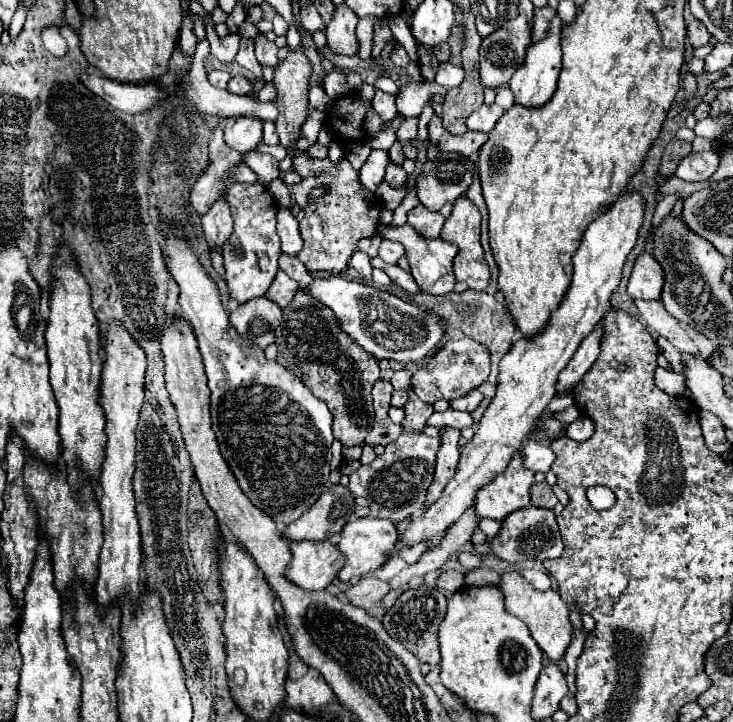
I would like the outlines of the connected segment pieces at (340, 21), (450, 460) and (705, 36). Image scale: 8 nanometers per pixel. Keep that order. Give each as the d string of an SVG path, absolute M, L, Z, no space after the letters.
M345 4L335 6L333 20L331 20L331 24L327 26L327 32L325 32L327 46L335 54L343 54L343 56L359 54L359 40L357 40L357 34L355 34L357 22L359 22L359 18L349 6L345 6Z
M439 428L439 438L441 438L441 446L439 446L439 454L437 454L437 464L435 464L435 478L433 478L433 484L429 486L427 490L427 500L425 504L429 502L435 502L435 498L439 498L439 494L443 492L443 488L447 486L447 482L451 480L451 476L455 474L455 466L457 466L457 460L459 460L459 430L457 428Z
M693 20L689 26L687 26L687 30L689 30L689 44L693 46L693 48L699 48L699 46L705 46L705 44L709 44L709 40L711 40L711 34L707 32L707 28L703 26L703 22L699 22L699 20Z

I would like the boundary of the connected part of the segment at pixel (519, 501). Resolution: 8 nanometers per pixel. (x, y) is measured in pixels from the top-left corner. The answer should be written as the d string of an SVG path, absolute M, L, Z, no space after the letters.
M517 452L507 470L499 474L491 484L479 490L475 500L475 516L503 522L511 512L531 506L529 488L533 484L533 472L523 466L523 458Z

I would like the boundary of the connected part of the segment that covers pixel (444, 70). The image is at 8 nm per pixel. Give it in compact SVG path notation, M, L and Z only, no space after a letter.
M441 62L435 80L445 90L451 90L451 88L455 88L455 86L459 86L463 82L463 76L465 76L465 70L461 66L455 66L455 64L449 64L449 62Z

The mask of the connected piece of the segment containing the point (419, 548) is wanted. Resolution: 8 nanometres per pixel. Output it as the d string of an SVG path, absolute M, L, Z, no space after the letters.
M417 544L415 548L405 548L399 556L401 556L407 564L415 564L421 554L423 554L423 544Z

